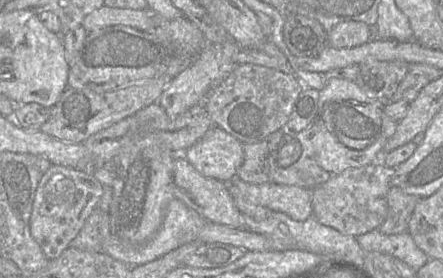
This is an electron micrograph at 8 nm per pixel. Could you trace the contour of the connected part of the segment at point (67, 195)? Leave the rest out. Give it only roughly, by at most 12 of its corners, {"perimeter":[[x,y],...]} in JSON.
{"perimeter":[[51,165],[31,235],[49,260],[70,246],[102,194],[91,170]]}

